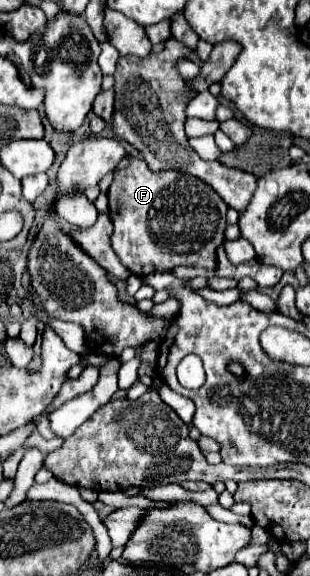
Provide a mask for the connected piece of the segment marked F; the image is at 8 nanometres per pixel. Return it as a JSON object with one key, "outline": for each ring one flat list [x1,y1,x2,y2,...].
{"outline":[[132,157,128,167,114,171,106,195,114,221,112,247,130,273,146,277,178,265,216,267,216,247,224,243,228,205,204,181,178,171,152,173,142,159]]}

